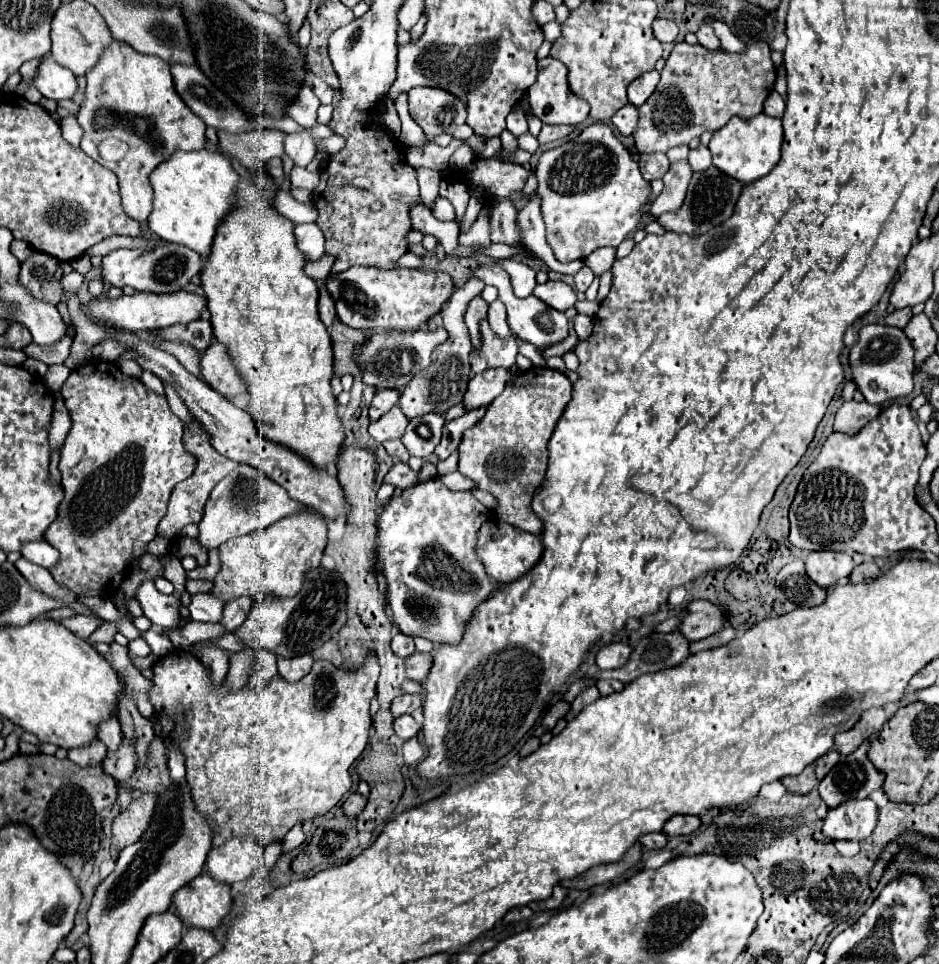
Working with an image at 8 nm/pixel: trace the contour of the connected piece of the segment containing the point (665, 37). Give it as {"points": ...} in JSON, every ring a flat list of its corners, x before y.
{"points":[[655,18,653,20,653,36,659,40,659,42,673,42,677,38,677,24,673,20,667,20,667,18]]}

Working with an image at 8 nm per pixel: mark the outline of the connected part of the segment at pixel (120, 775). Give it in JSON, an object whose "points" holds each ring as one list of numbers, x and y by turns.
{"points":[[127,740,121,742,119,756,107,756,107,760,103,762,103,770,111,778,115,778,115,782,125,782,133,776,133,772,135,772,135,752,131,752,131,744,127,744]]}

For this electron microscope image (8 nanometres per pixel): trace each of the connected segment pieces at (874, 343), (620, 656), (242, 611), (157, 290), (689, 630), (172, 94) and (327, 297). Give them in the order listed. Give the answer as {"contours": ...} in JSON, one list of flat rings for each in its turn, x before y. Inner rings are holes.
{"contours":[[[869,324,861,328,859,342,849,350,851,380,857,384,869,404,887,404,895,398,905,398,913,390,913,348,899,328]],[[613,642,609,646,603,646,597,656,595,656,595,664,601,668,601,670,613,670,613,668,621,668,627,658,631,654,631,648,623,642]],[[239,598,239,600,231,600,223,606,223,616,219,620,219,624,227,630,227,632,235,632,239,628,239,624,243,624,243,620,247,618,247,612,251,610,251,600,247,598]],[[165,244,155,246,153,250,113,250,107,256,103,256,103,276,101,280,105,284,111,284,115,288,123,286,135,286,137,292,153,292,153,294,171,294,183,290,191,282,191,278,201,270,201,256,187,246,179,244]],[[693,600,687,606,687,616,681,620,677,632,681,632,689,642,703,640,719,632,725,624,723,610,707,600]],[[113,40,103,52,101,52,101,56,99,56,99,60,97,60,97,64,87,72,87,86,85,86,85,98,83,98,83,104,81,104,81,110,79,110,79,114,77,114,77,120,79,120,79,124,81,124,81,128,83,128,83,140,81,140,81,150,87,154,87,156,91,156,95,162,99,162,101,166,105,166,105,168,109,168,109,170,113,170,115,172,115,176,119,178,119,192,121,192,121,206,123,206,123,210,133,218,133,220,139,220,139,222,145,222,147,218,149,218,149,214,151,214,151,194,153,194,153,190,151,190,151,182,149,182,149,174,161,164,161,162,165,162,167,160,167,154,169,154,169,158,171,158,171,154,175,152,175,150,203,150,205,148,205,122,199,118,199,116,195,116,189,108,187,108,187,104,181,100,181,96,177,94,177,90,175,90,175,86,173,86,173,76,171,76,171,70,169,70,169,64,165,62,165,60,161,60,161,58,157,58,157,56,143,56,143,54,139,54,139,52,135,52,127,42,123,42,123,40],[135,116,143,116,145,120,147,120,147,132,145,132,145,136,143,134,139,134,137,130,135,130,135,126,133,126,133,118]],[[325,288,319,290,319,318,321,318,321,322,323,322,327,328,329,328,329,326,333,324,333,320,335,320,335,306,333,306,331,294,329,294]]]}

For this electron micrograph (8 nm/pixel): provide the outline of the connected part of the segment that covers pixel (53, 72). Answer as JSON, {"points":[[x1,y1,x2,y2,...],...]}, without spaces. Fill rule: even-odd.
{"points":[[51,56,41,60,39,72,31,82,45,98,51,100,71,100,77,94,77,78,71,70,59,66]]}

